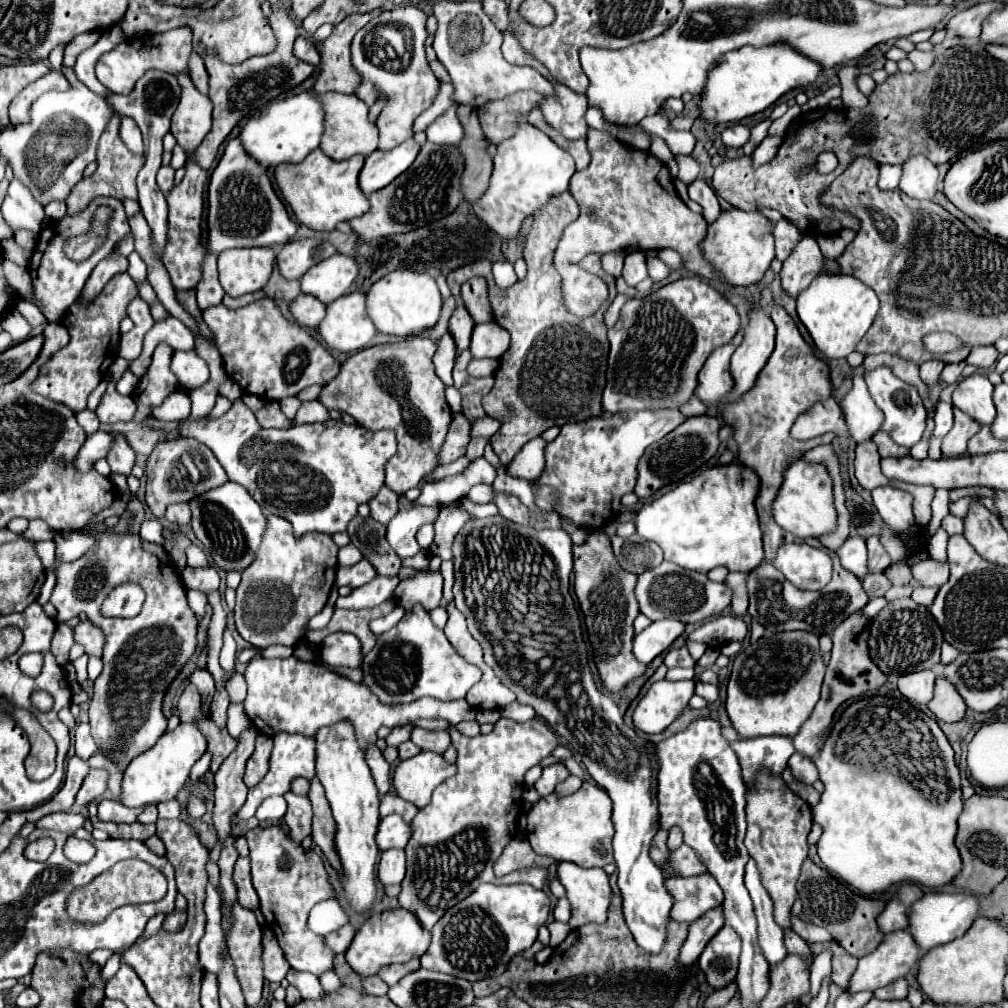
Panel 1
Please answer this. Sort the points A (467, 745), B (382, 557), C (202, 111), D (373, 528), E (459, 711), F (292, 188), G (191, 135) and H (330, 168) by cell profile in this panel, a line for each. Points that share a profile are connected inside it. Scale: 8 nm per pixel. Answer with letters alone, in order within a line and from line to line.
A
B D
C G
E
F H

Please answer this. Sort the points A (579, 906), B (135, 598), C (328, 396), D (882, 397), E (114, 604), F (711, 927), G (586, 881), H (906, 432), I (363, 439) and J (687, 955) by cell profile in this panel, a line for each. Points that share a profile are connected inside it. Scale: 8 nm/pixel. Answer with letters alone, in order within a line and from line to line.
A G
B E
C
D H
F J
I

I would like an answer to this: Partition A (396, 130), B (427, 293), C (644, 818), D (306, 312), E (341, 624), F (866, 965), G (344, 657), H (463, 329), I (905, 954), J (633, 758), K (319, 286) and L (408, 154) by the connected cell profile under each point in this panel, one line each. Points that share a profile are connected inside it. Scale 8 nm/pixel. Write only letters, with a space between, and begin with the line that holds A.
A
B
C J
D
E
F I
G
H
K
L

